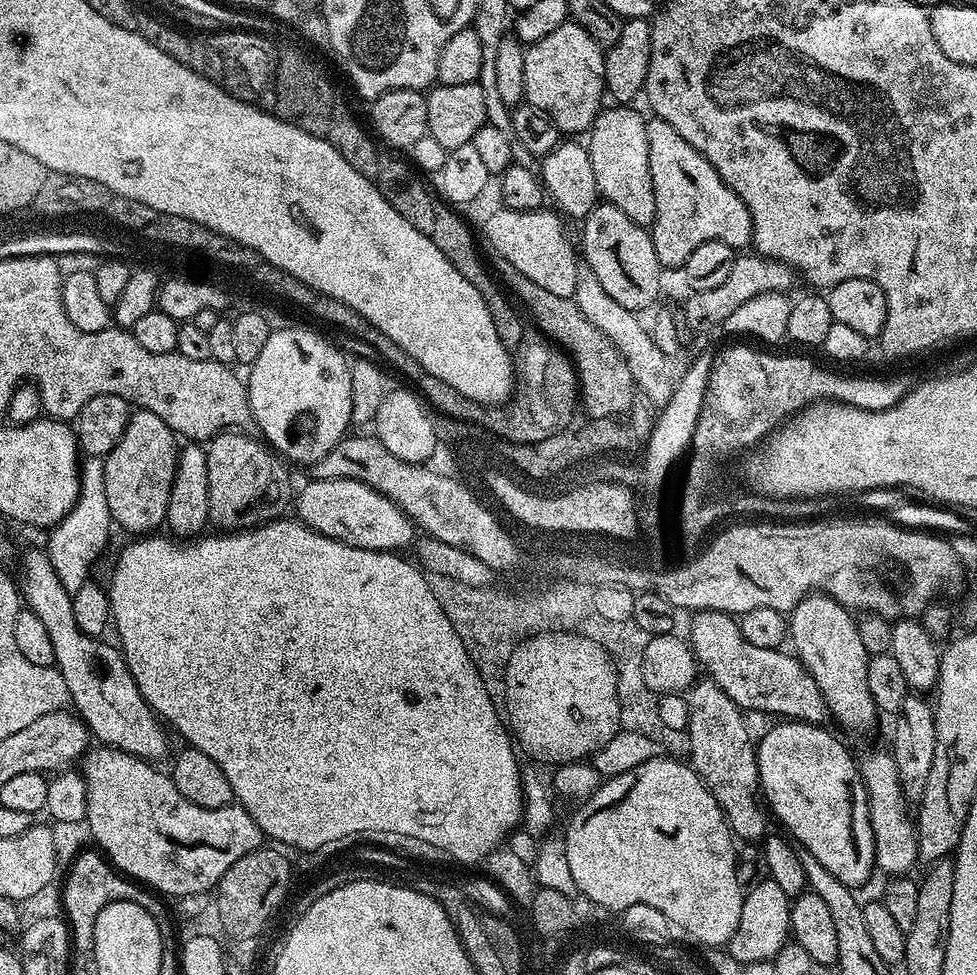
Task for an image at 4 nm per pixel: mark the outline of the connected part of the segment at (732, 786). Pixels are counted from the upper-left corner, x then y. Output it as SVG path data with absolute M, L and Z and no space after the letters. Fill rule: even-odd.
M710 678L699 679L689 689L686 699L688 701L686 738L688 747L690 746L689 763L714 794L718 806L724 811L724 817L728 820L733 837L737 841L763 841L770 832L768 829L770 816L760 797L756 744L750 738L743 711Z

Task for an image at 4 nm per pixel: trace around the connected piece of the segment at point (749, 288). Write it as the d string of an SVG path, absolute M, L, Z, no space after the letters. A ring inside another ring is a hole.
M748 254L737 255L736 260L732 263L730 274L726 274L726 282L722 282L718 286L714 286L711 290L698 290L697 292L689 291L688 297L684 300L684 308L682 308L682 315L686 318L689 329L693 333L708 332L711 328L719 329L729 318L738 306L742 306L744 302L750 301L755 295L770 294L771 292L785 292L789 291L792 284L792 276L794 277L794 269L789 264L783 264L780 260L771 260L759 254L751 254L752 256L744 256Z

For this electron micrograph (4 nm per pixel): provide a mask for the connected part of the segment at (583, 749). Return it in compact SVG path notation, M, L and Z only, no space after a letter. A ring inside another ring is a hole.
M544 636L544 640L524 644L524 648L512 656L512 664L508 664L508 708L512 708L512 724L516 724L520 740L524 740L523 755L540 766L587 761L606 746L620 728L612 668L608 668L608 660L604 660L604 652L600 652L596 644L576 640L576 636Z

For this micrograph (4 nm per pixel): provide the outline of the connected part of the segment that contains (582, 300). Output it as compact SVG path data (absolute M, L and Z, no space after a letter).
M582 264L578 270L578 280L575 283L575 294L572 297L582 314L586 314L587 320L592 322L598 330L606 334L609 341L624 356L633 378L633 383L650 398L653 407L663 408L670 400L678 385L678 370L673 363L675 361L667 356L664 351L658 349L649 329L638 320L635 313L624 306L616 306L616 303L595 277L588 265Z

